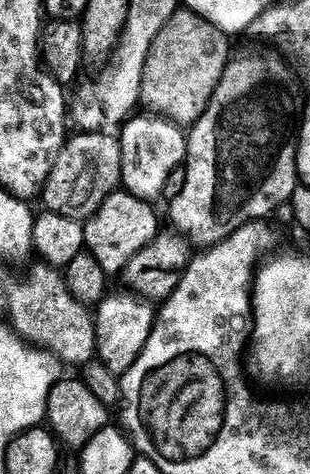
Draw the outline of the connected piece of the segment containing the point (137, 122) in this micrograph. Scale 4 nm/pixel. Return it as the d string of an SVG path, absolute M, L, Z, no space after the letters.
M133 116L123 126L119 134L120 150L122 151L123 188L142 200L152 203L155 197L164 193L168 180L176 168L183 166L188 152L186 133L177 122L165 119L163 116L139 117Z

